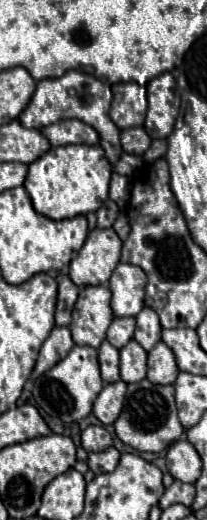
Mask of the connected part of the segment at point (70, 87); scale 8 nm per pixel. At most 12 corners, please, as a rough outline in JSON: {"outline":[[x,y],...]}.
{"outline":[[71,70],[39,80],[19,116],[41,130],[77,118],[99,132],[115,166],[123,154],[109,118],[111,88]]}

